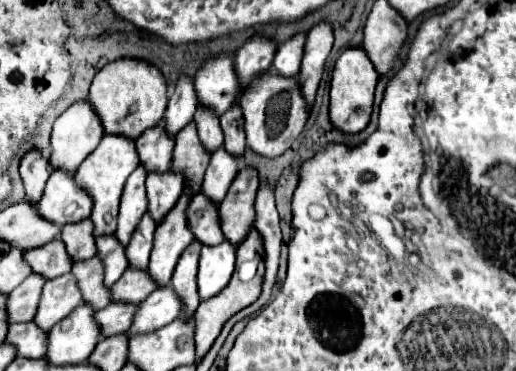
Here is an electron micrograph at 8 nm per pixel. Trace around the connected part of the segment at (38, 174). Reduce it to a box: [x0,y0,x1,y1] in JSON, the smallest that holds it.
[21,148,51,204]

